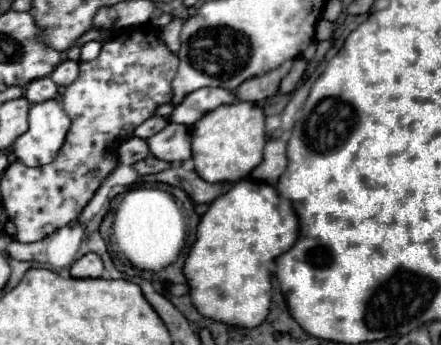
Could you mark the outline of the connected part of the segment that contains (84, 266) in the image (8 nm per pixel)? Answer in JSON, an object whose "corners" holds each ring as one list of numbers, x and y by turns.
{"corners":[[86,254,80,260,76,260,70,268,70,274,74,278,100,278,102,276,102,260,96,254]]}

